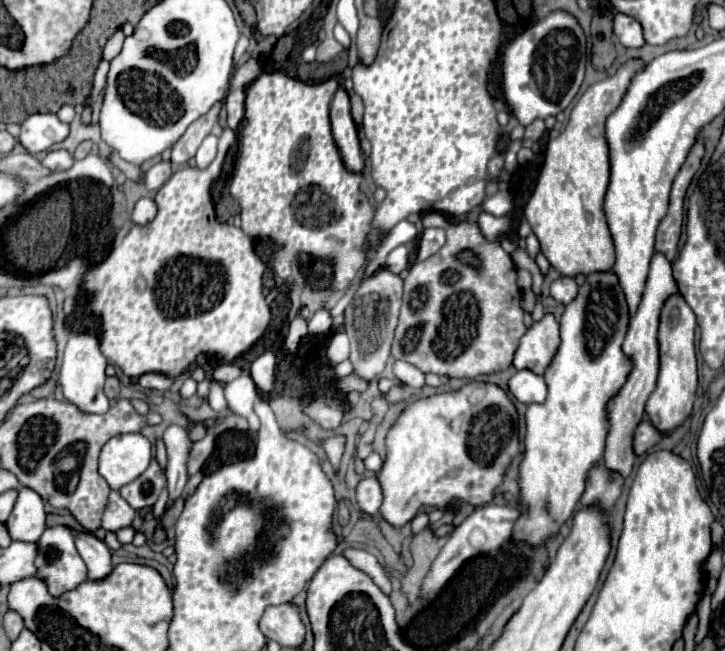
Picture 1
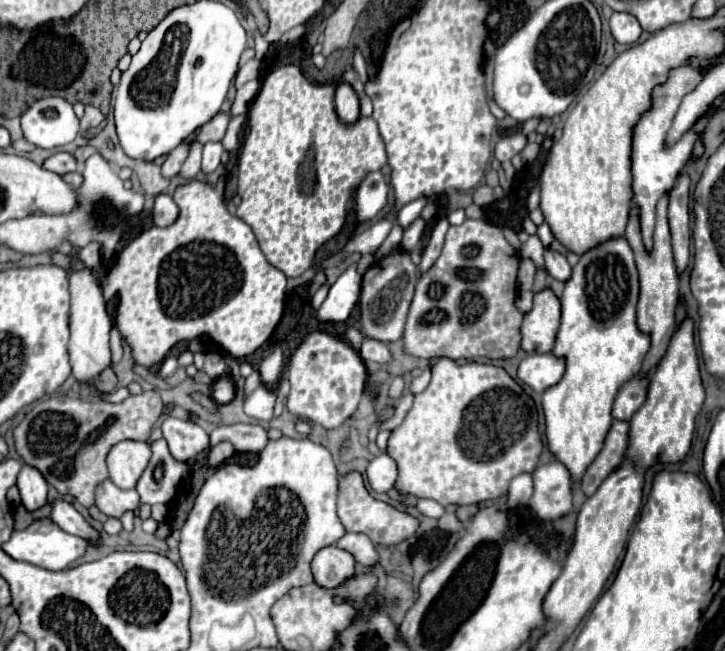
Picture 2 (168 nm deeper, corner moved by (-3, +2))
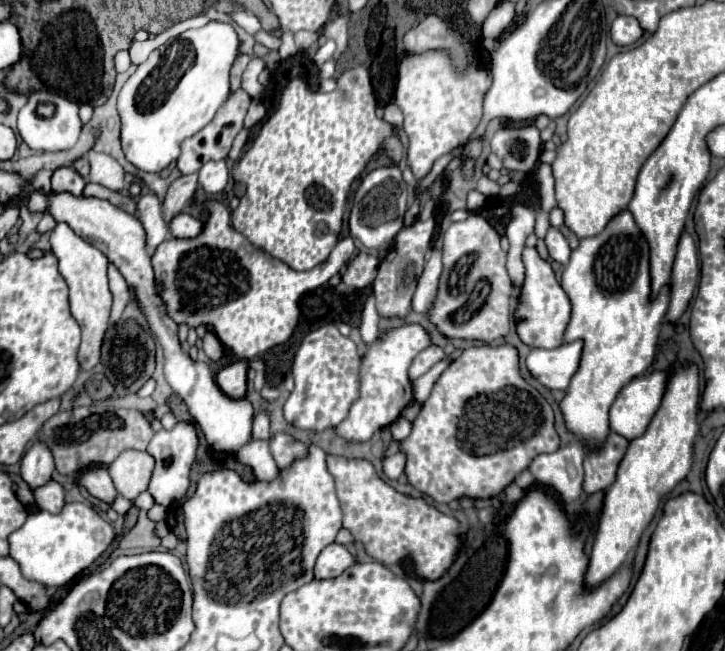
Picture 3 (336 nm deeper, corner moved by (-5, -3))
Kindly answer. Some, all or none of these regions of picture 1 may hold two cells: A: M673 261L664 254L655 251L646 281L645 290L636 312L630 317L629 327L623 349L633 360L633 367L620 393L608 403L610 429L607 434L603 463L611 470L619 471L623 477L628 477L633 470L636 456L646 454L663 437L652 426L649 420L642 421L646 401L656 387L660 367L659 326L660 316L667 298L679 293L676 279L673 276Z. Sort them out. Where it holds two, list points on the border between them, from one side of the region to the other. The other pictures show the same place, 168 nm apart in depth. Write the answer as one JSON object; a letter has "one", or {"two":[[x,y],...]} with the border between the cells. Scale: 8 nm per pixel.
{"A":{"two":[[641,421],[632,431],[632,452],[635,456]]}}

